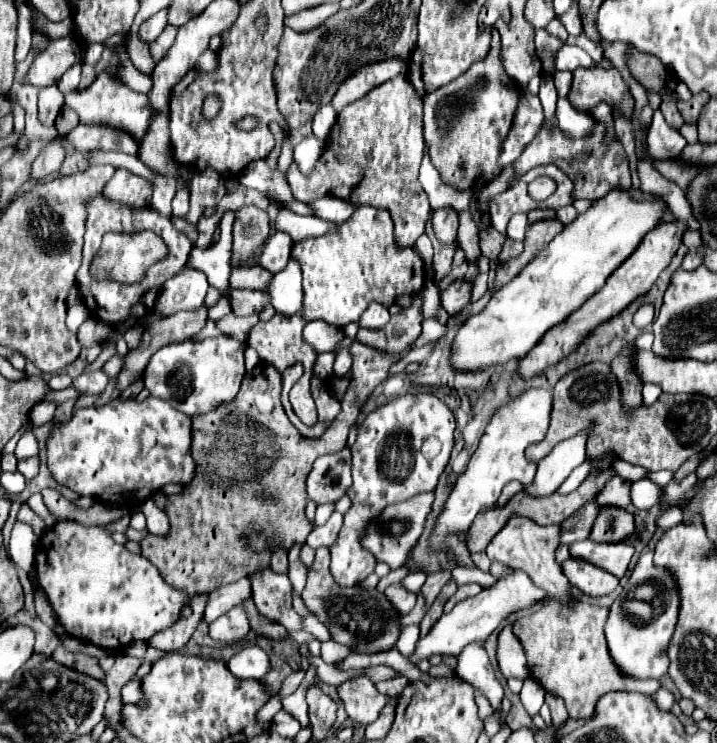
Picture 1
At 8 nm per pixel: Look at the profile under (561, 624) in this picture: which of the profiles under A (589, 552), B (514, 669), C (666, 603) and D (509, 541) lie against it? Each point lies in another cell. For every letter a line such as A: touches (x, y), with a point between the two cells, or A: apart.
A: apart
B: touches (523, 648)
C: touches (612, 657)
D: touches (563, 600)

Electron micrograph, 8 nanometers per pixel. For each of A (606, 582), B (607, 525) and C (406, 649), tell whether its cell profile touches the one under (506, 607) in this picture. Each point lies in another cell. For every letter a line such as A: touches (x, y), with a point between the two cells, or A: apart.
A: apart
B: apart
C: touches (415, 647)

